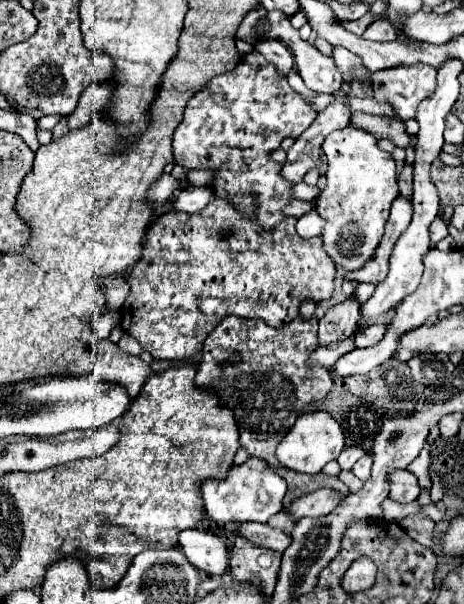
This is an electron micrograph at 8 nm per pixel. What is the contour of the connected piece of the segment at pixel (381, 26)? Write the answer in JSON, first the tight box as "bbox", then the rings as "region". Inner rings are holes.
{"bbox":[363,19,397,41],"region":[[[379,19],[375,23],[371,23],[367,27],[367,31],[363,33],[363,39],[369,39],[369,41],[395,41],[397,39],[397,31],[393,29],[393,25],[387,21],[387,19]]]}

